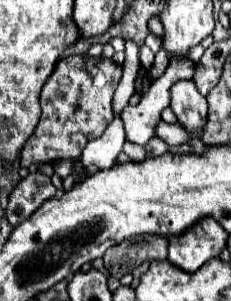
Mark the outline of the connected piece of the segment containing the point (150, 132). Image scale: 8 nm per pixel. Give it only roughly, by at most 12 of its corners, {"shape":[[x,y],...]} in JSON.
{"shape":[[172,59],[136,107],[120,117],[130,143],[146,145],[170,105],[170,87],[192,79],[192,59]]}

